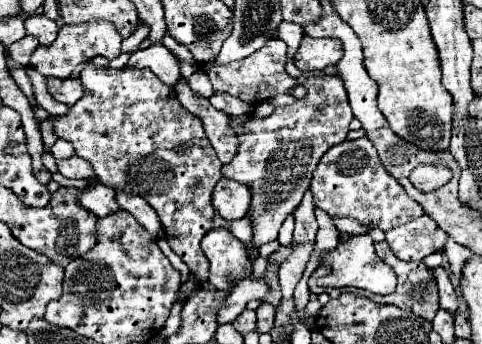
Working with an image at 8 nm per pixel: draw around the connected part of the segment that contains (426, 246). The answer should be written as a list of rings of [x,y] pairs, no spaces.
[[[427,215],[387,231],[387,243],[401,261],[421,261],[431,253],[441,253],[445,241],[447,233]]]

